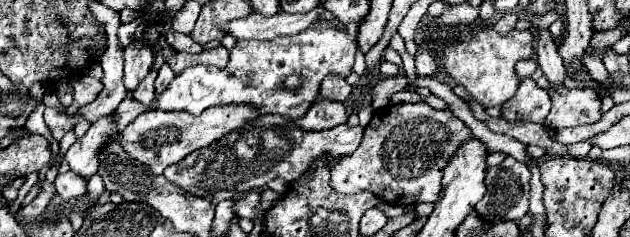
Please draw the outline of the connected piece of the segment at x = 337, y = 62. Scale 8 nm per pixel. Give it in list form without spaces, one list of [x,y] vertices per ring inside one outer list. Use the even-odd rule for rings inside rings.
[[[318,20],[308,30],[300,32],[298,36],[280,36],[274,40],[238,40],[236,48],[230,50],[230,62],[224,70],[216,70],[212,66],[190,66],[182,74],[178,74],[160,96],[154,98],[156,110],[186,110],[192,114],[200,114],[210,106],[216,104],[254,104],[262,114],[280,114],[286,118],[300,118],[306,114],[306,110],[316,102],[320,82],[326,74],[334,72],[340,76],[348,76],[354,64],[356,54],[356,40],[346,36],[344,28],[336,28],[324,20]],[[288,74],[302,74],[304,84],[300,92],[286,92],[282,90],[282,82]]]

